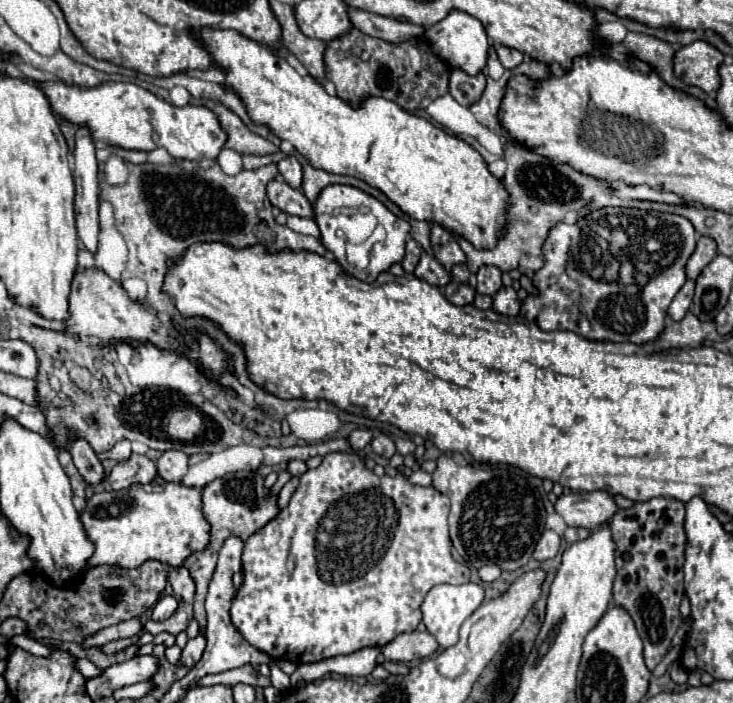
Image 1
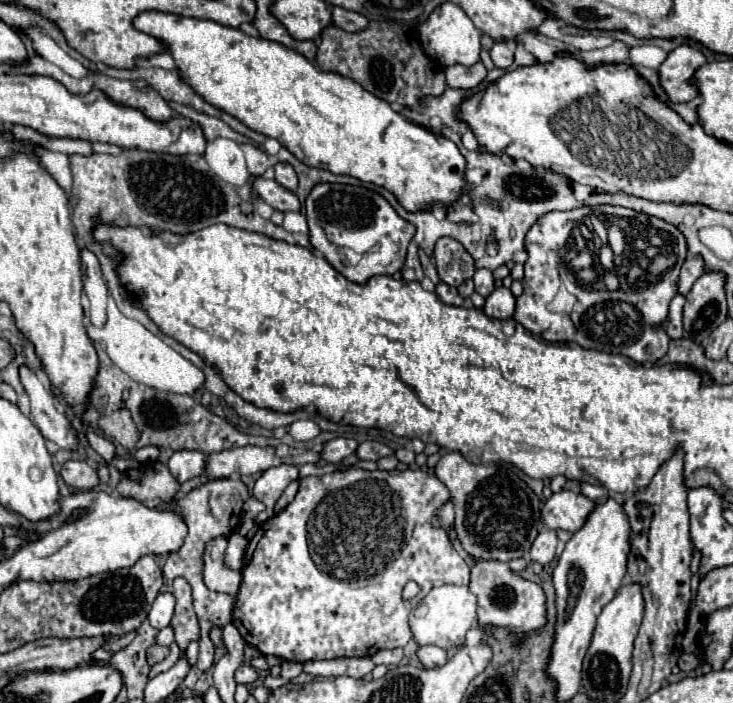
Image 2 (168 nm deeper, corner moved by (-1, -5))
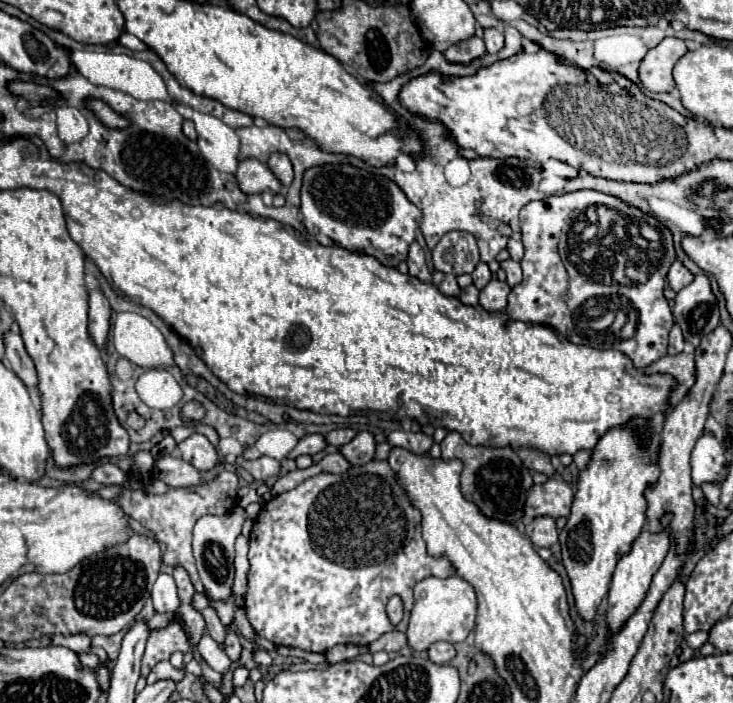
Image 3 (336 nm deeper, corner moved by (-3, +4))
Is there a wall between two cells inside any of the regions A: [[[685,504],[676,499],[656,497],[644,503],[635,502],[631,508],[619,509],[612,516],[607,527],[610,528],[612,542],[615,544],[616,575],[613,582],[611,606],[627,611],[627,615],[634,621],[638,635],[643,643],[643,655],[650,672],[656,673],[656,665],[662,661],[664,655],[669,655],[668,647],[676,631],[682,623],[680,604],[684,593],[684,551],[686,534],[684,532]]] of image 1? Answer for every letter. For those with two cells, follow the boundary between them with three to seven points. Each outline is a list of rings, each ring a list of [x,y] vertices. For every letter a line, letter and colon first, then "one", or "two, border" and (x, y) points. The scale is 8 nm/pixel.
A: one

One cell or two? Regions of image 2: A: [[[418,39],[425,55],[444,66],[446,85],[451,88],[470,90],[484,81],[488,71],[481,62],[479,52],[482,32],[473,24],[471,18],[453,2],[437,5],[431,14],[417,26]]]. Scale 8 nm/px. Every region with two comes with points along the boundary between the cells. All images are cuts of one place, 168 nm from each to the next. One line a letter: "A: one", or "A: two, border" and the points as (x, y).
A: two, border (479, 59), (468, 66), (454, 63), (444, 67)

